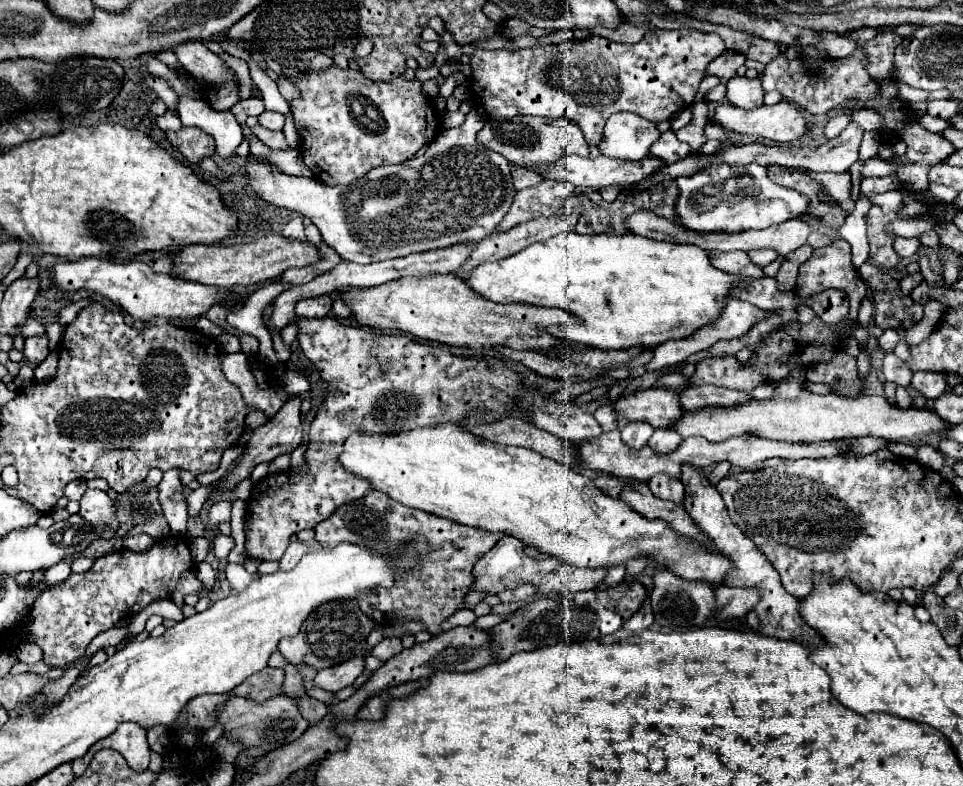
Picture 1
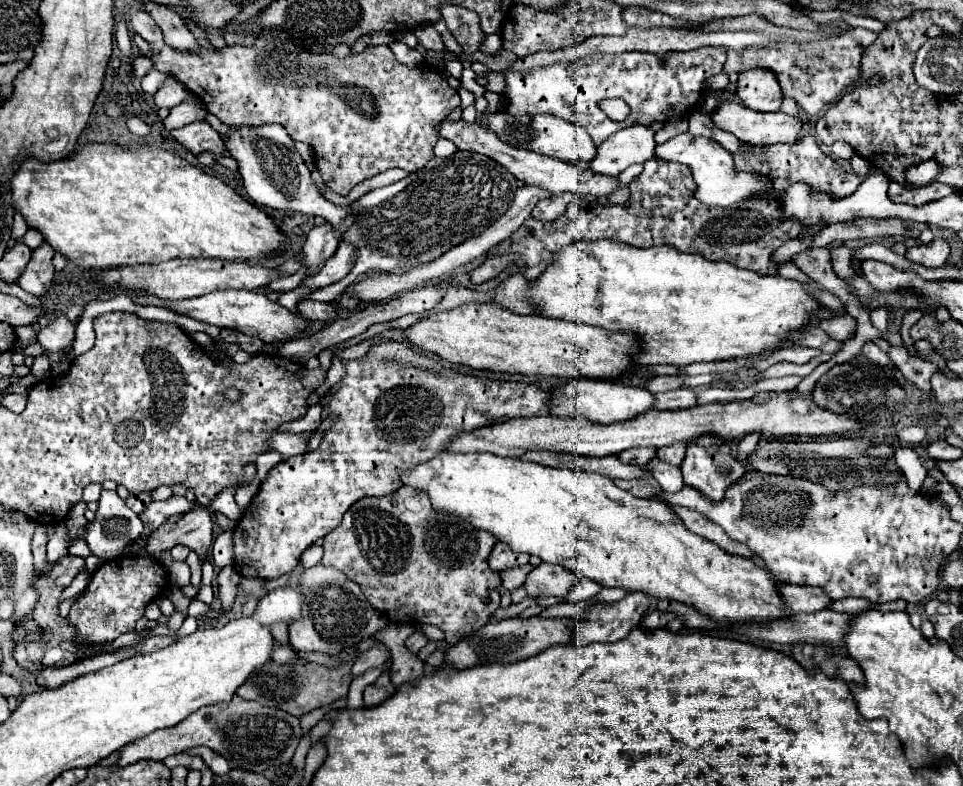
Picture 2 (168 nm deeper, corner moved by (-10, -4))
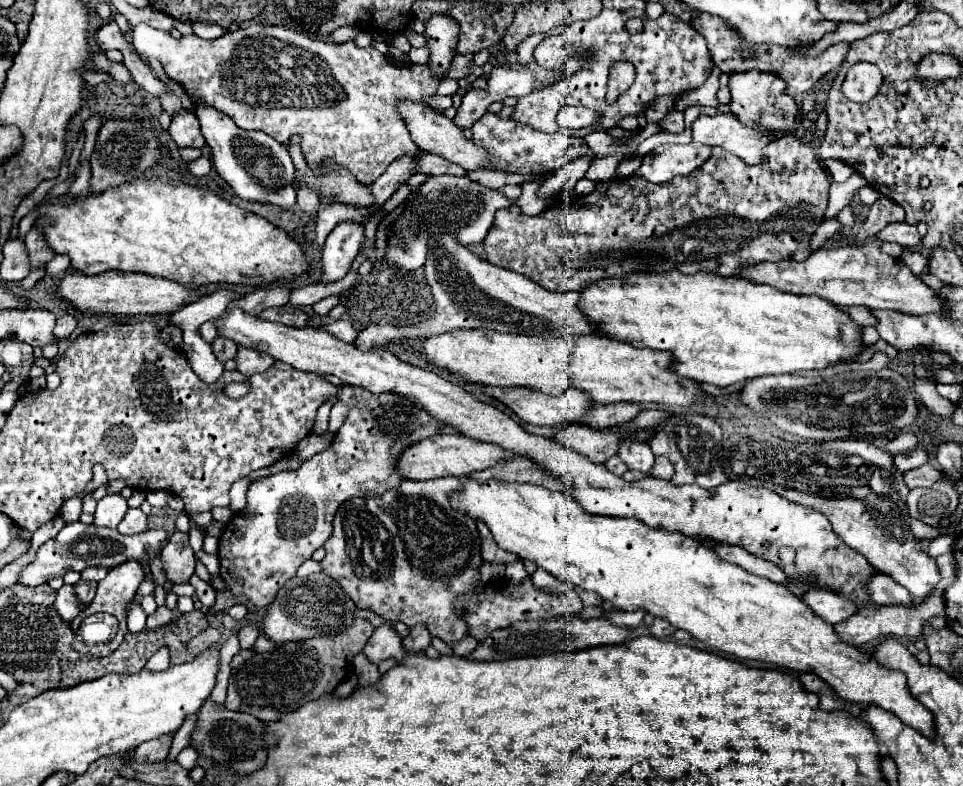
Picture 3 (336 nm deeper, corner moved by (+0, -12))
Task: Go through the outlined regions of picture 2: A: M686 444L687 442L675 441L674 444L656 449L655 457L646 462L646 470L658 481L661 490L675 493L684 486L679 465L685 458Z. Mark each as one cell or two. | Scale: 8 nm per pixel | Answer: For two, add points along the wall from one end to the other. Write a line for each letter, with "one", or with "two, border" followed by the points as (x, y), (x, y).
A: two, border (655, 456), (666, 463), (678, 466)

